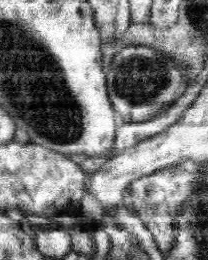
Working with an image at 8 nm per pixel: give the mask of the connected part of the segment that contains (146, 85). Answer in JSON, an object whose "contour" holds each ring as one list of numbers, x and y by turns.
{"contour":[[129,45,120,48,105,71,109,99,119,112,119,123,143,122,164,112,187,90,187,64,165,51,147,45]]}

